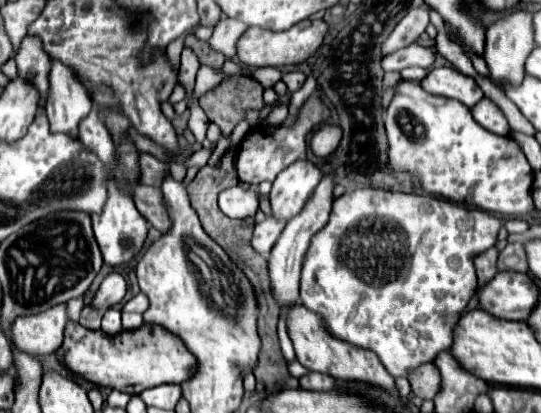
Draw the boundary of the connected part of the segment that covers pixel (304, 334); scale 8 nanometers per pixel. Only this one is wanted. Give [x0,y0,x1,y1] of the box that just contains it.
[286,304,398,394]

